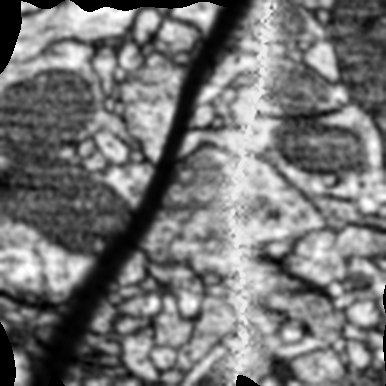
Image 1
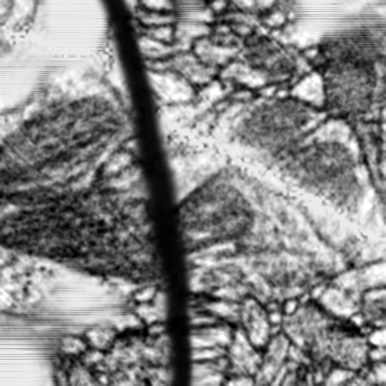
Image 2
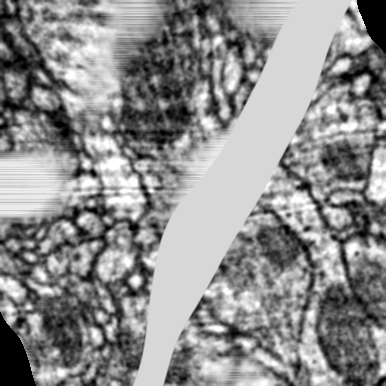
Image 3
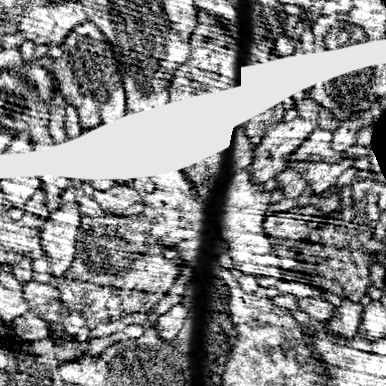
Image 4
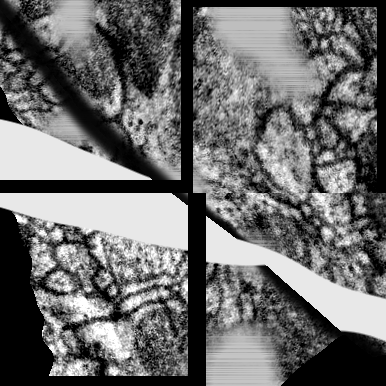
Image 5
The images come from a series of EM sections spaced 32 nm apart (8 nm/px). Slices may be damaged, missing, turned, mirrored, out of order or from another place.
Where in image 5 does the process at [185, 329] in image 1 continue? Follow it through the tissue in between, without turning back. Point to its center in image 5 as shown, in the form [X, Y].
[349, 87]

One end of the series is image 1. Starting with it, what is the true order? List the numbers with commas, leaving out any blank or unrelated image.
1, 2, 3, 4, 5

